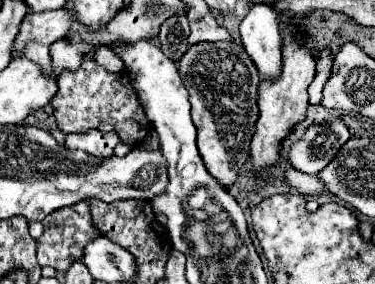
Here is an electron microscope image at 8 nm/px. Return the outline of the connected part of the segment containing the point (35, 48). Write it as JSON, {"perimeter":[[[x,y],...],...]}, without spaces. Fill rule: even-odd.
{"perimeter":[[[29,41],[27,47],[23,49],[23,57],[31,59],[33,63],[39,63],[45,71],[51,71],[51,67],[47,67],[47,63],[51,63],[51,59],[49,59],[49,47],[47,45],[37,43],[37,41]]]}

